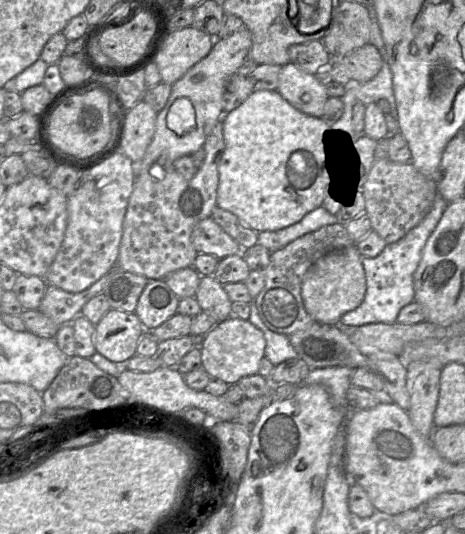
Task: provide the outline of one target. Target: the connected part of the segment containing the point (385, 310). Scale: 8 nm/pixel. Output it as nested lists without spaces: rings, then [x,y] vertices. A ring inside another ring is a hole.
[[[437,194],[429,213],[402,239],[385,246],[374,258],[363,257],[366,276],[366,293],[363,302],[354,310],[345,313],[338,325],[361,326],[371,323],[395,323],[400,310],[415,299],[414,273],[422,258],[425,244],[440,221],[448,202]]]

